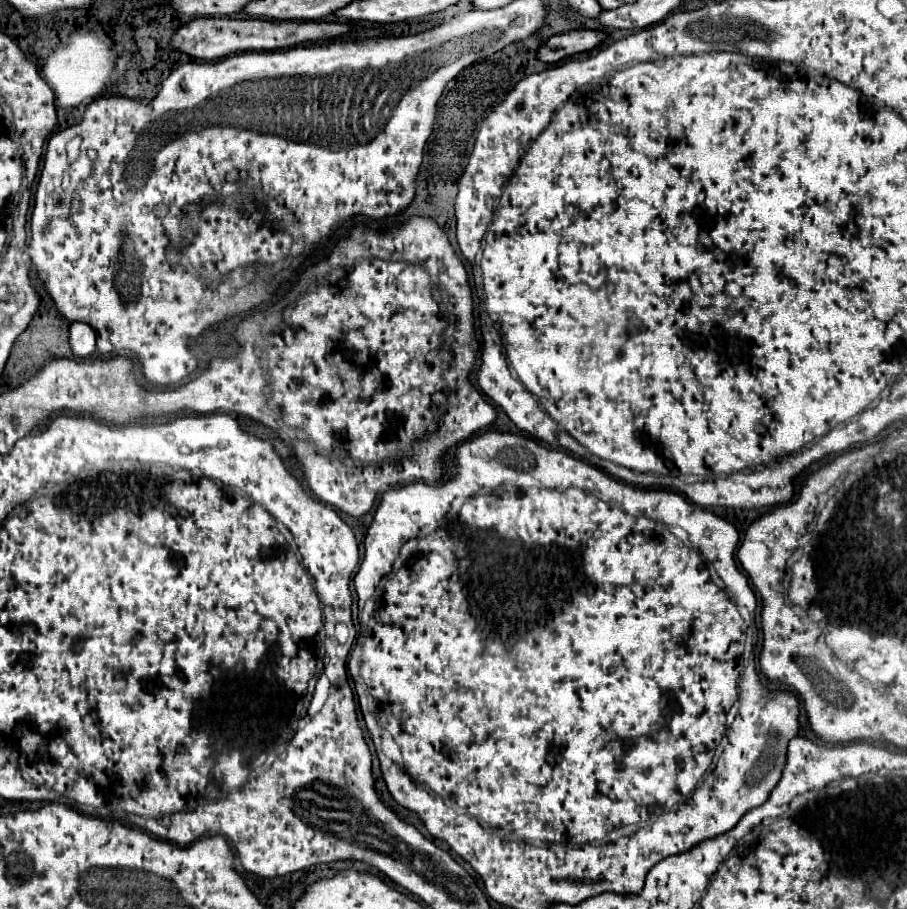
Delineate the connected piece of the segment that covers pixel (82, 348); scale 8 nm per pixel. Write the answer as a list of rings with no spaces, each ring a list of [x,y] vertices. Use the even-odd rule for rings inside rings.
[[[72,322],[70,326],[70,346],[76,358],[88,358],[96,352],[96,332],[86,322]]]

